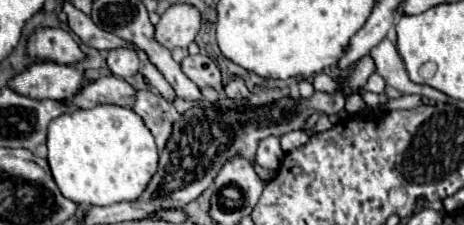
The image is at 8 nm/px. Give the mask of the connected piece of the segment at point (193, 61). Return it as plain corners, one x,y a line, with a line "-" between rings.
188,55
180,63
184,75
192,79
198,87
214,87
216,91
224,91
224,85
220,81
220,71
216,63
208,55

